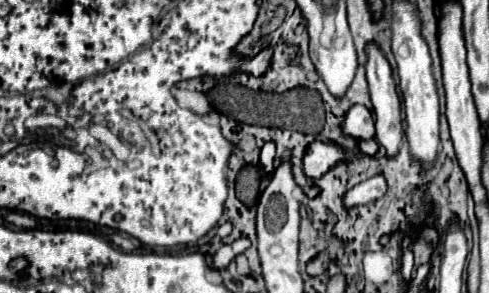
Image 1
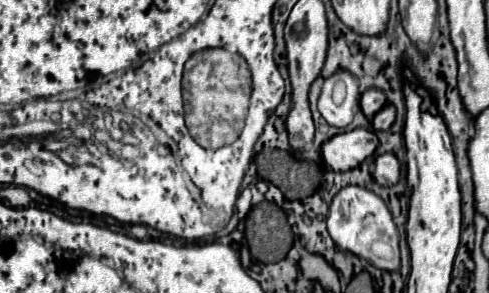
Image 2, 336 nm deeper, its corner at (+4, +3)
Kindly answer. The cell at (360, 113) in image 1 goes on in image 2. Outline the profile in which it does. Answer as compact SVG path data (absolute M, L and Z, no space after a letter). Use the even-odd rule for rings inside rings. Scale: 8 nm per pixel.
M367 89L363 95L361 95L361 111L367 119L371 119L383 105L387 103L387 97L385 93L377 91L377 89Z

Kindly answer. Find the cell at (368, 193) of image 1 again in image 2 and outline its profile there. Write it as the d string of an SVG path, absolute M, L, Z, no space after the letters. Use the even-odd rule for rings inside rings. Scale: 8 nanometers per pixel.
M383 153L375 159L373 179L383 187L393 187L399 181L399 161L393 153Z

